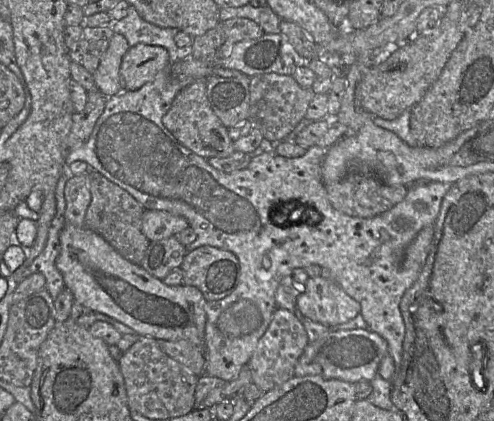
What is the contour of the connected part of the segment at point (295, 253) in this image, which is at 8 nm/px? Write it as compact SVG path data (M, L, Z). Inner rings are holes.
M168 69L159 72L155 79L146 83L135 91L123 90L121 93L109 96L103 113L98 118L89 138L70 150L65 162L68 166L74 161L83 161L93 169L101 173L111 182L128 192L145 210L165 211L175 216L185 218L189 227L195 232L196 239L190 245L185 246L190 252L198 247L208 245L233 253L239 261L239 277L235 289L223 299L207 301L205 303L206 323L204 329L204 373L209 376L223 380L234 380L242 367L247 364L254 352L259 339L265 333L272 315L276 310L275 292L281 280L289 275L296 268L305 268L309 265L318 265L328 272L328 278L336 282L350 297L356 300L360 306L360 314L364 318L367 328L381 335L388 344L388 353L392 356L396 369L399 368L402 360L402 344L405 336L405 324L400 311L400 302L404 293L415 283L419 276L419 271L406 269L402 265L407 246L415 239L417 234L426 226L434 225L439 215L441 203L445 194L449 191L452 183L440 182L419 182L409 186L406 197L390 210L371 218L359 218L346 215L331 205L325 189L321 175L321 162L328 148L315 145L309 148L306 153L297 158L286 158L273 153L261 153L251 159L249 165L239 171L224 173L213 168L206 159L184 147L172 133L163 125L162 118L171 107L176 95L185 87L193 83L192 78L174 79L170 76Z

